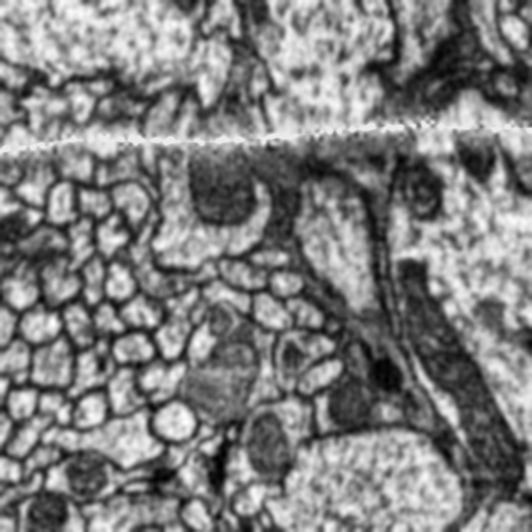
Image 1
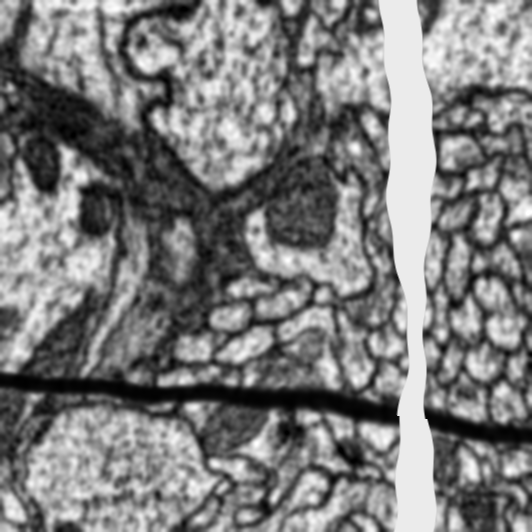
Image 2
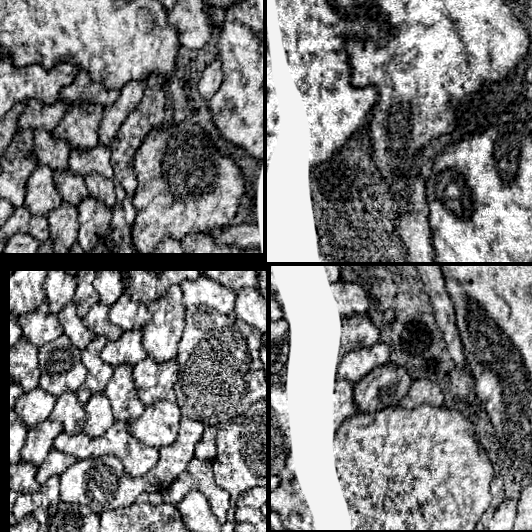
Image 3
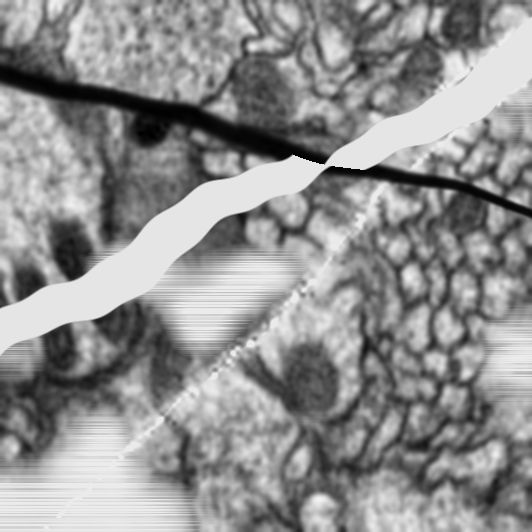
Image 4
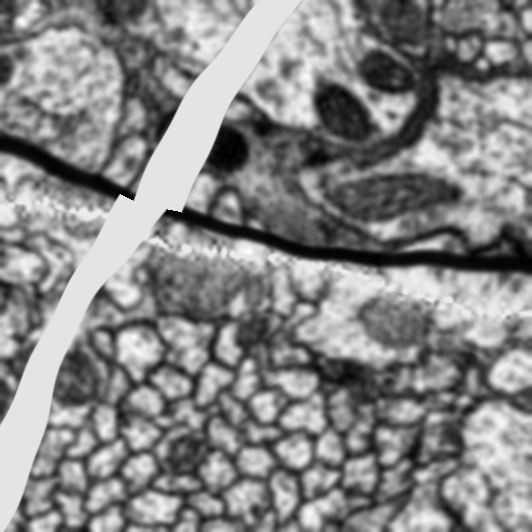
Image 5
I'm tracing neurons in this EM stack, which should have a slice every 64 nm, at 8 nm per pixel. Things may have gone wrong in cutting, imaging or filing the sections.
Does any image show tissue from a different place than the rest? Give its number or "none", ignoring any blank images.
none

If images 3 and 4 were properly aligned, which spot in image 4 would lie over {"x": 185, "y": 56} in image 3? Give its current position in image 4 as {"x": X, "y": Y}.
{"x": 329, "y": 486}

